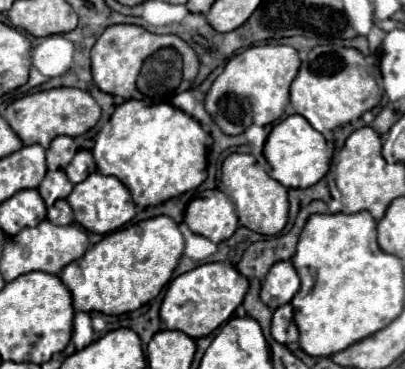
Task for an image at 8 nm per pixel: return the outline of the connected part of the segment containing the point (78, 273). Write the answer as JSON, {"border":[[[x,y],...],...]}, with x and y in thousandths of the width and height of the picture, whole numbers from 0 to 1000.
{"border":[[[385,585],[267,634],[217,672],[198,705],[173,710],[148,737],[148,759],[173,786],[188,840],[296,856],[341,840],[395,797],[420,764],[449,683],[454,645],[440,607],[415,585]]]}

